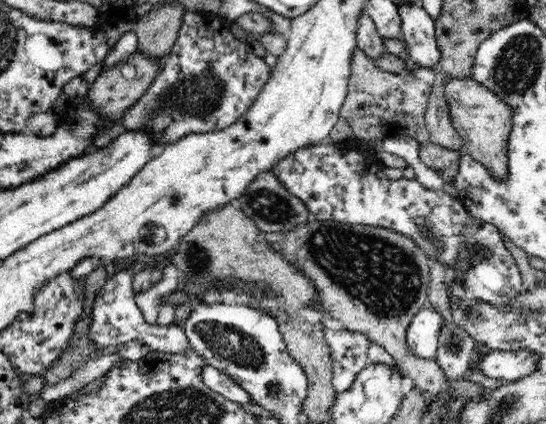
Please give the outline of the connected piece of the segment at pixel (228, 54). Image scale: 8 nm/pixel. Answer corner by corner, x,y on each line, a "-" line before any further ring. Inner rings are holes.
186,9
183,15
182,27
178,31
171,52
161,64
161,71
144,96
134,106
124,110
120,121
125,126
125,131
142,131
143,134
151,134
154,145
170,144
189,134
216,132
228,128
250,108
251,102
258,96
259,90
270,77
271,67
263,58
256,56
250,50
249,42
239,37
233,29
233,23
223,19
221,14
192,12

